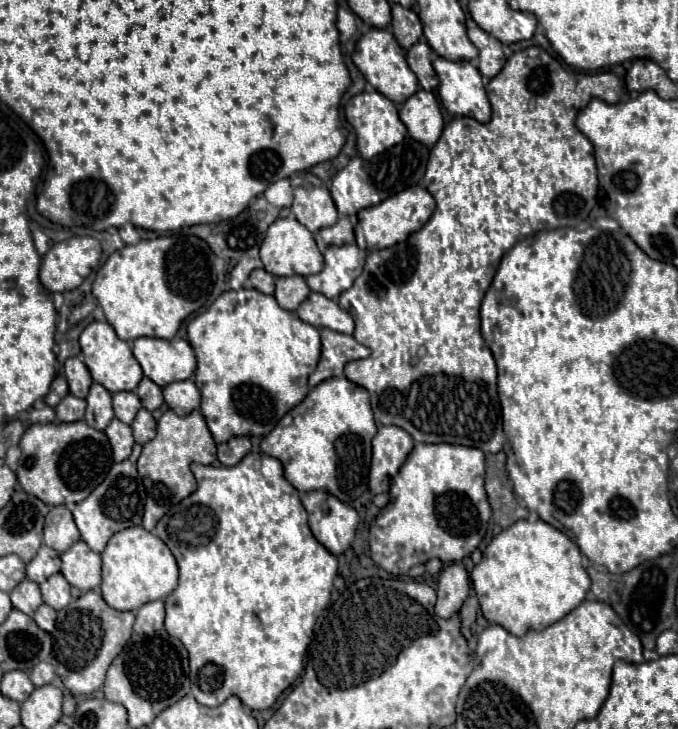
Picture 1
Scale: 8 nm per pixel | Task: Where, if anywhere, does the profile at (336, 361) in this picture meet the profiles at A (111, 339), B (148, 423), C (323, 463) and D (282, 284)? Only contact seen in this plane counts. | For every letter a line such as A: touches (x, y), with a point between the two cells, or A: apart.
A: apart
B: apart
C: touches (326, 379)
D: apart

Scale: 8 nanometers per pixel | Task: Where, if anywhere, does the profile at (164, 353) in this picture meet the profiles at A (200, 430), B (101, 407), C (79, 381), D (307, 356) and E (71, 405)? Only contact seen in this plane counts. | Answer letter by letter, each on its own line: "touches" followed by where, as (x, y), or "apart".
A: apart
B: apart
C: apart
D: touches (194, 354)
E: apart

